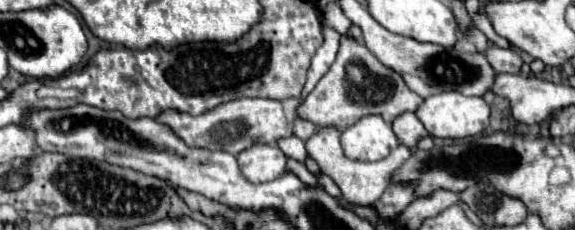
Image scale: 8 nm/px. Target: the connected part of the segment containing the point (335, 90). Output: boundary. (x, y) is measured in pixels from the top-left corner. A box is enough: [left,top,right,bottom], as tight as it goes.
[295,37,423,131]

